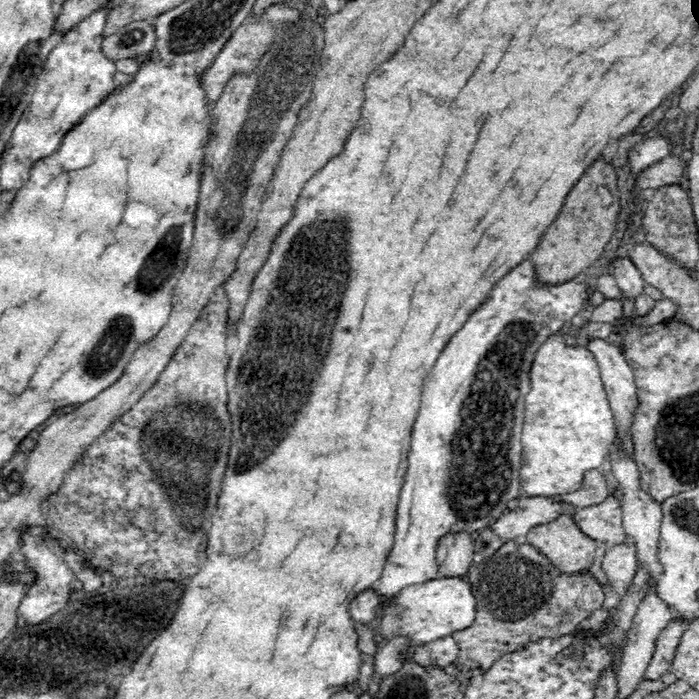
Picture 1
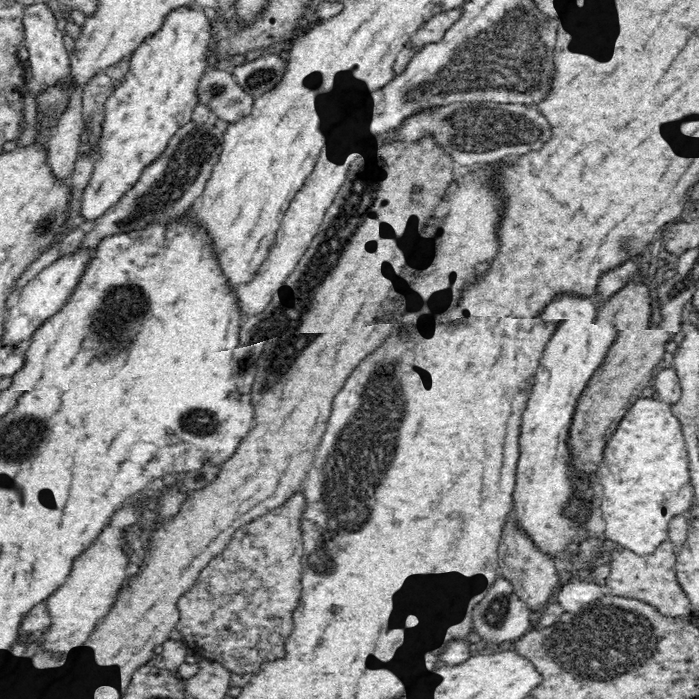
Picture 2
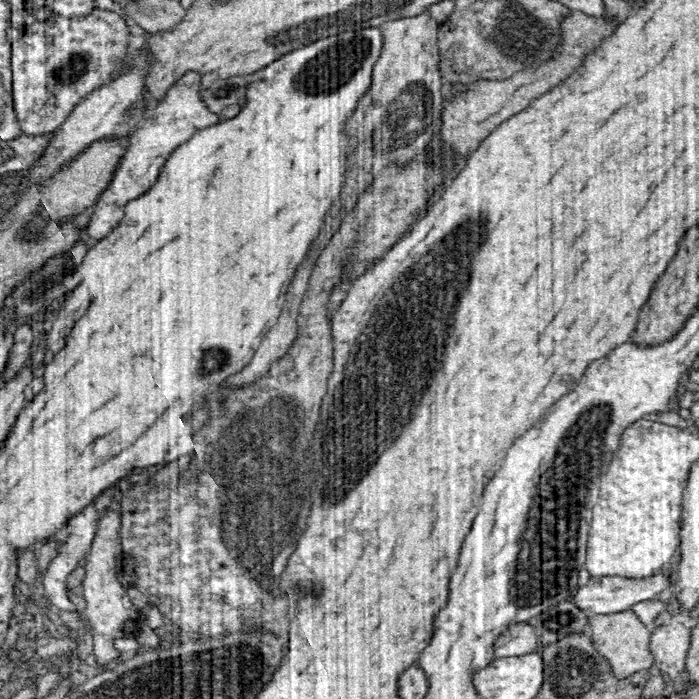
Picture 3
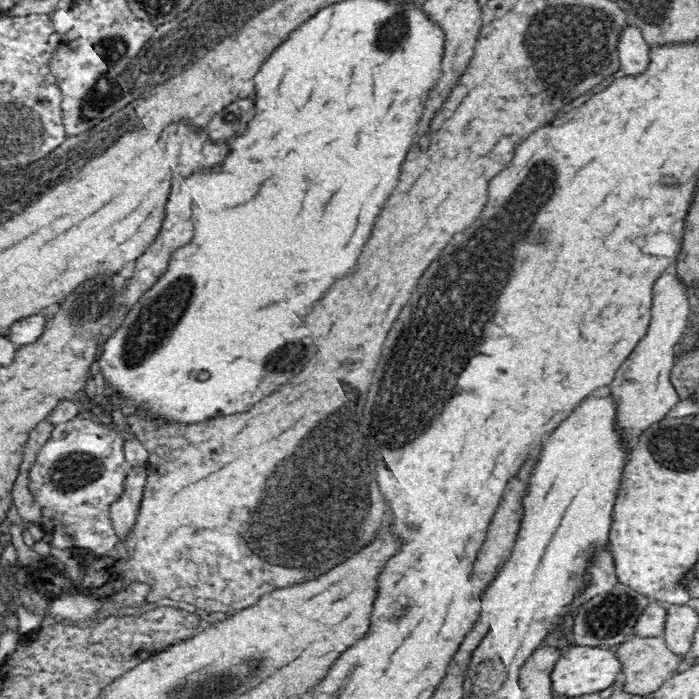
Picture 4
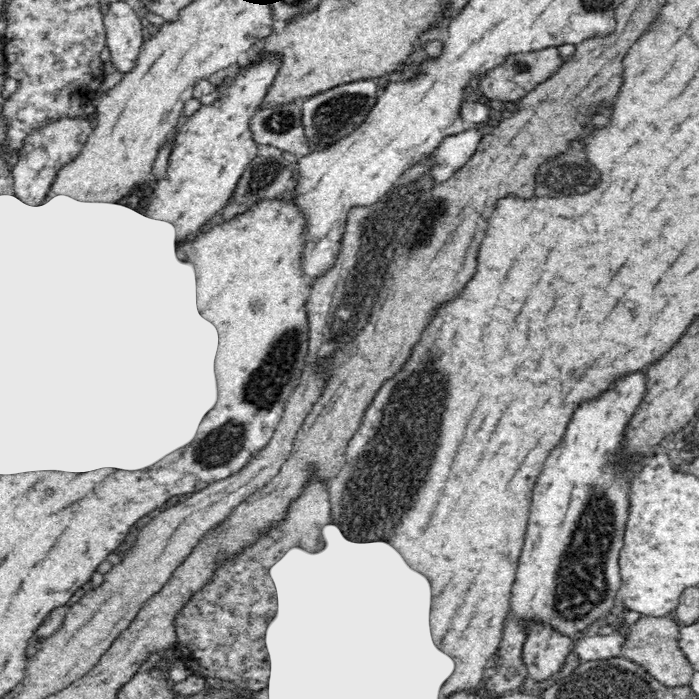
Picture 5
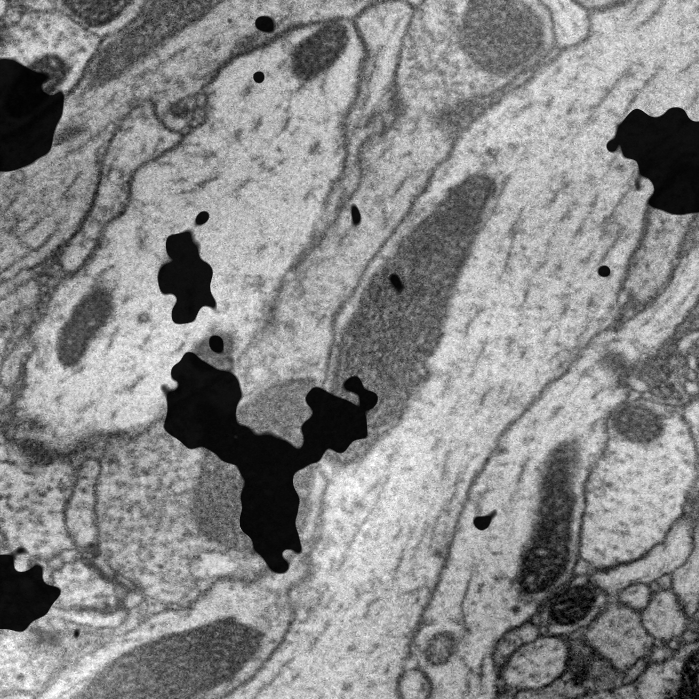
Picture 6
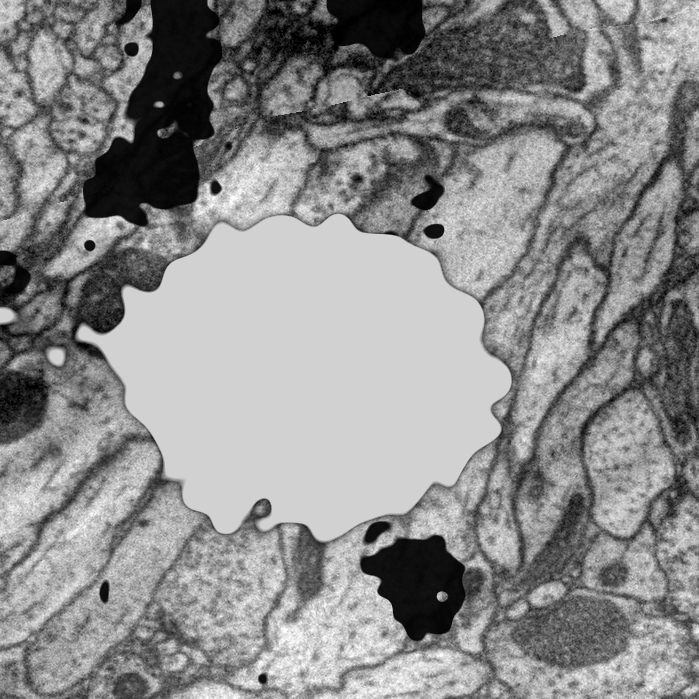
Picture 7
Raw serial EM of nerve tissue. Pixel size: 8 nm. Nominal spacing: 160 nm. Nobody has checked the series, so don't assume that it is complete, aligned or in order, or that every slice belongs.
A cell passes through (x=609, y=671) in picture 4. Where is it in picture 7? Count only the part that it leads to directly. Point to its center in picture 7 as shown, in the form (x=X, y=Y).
(x=423, y=677)

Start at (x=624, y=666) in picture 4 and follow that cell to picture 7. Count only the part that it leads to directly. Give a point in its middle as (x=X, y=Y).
(x=628, y=567)

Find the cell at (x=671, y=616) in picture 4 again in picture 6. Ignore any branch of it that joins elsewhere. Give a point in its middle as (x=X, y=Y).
(x=665, y=619)

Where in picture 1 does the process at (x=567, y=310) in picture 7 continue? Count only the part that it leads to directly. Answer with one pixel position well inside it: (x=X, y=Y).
(x=465, y=458)

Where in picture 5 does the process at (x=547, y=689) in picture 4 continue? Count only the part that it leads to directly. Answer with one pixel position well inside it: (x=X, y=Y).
(x=545, y=651)

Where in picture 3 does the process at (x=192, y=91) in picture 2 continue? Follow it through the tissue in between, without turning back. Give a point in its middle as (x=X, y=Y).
(x=182, y=114)

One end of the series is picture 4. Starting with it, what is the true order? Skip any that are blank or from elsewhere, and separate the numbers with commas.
4, 6, 3, 1, 5, 2, 7

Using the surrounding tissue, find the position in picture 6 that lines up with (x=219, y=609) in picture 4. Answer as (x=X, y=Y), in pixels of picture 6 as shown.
(x=174, y=589)

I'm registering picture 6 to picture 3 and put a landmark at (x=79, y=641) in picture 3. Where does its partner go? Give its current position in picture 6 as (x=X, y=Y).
(x=63, y=630)

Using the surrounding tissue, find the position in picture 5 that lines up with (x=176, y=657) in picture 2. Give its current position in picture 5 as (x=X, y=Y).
(x=176, y=678)

